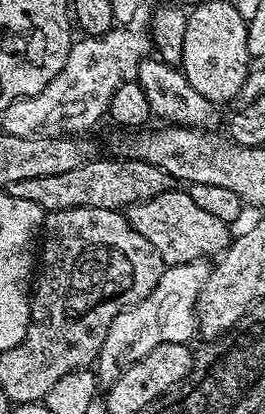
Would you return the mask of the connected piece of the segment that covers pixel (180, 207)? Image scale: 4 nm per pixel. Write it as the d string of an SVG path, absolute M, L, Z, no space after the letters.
M186 189L166 190L161 196L153 196L151 200L126 207L125 213L127 223L137 228L137 232L141 232L141 236L145 236L145 240L149 240L149 244L153 244L157 252L161 252L168 267L199 259L207 260L211 258L210 254L219 256L231 245L233 239L232 227L193 204Z

